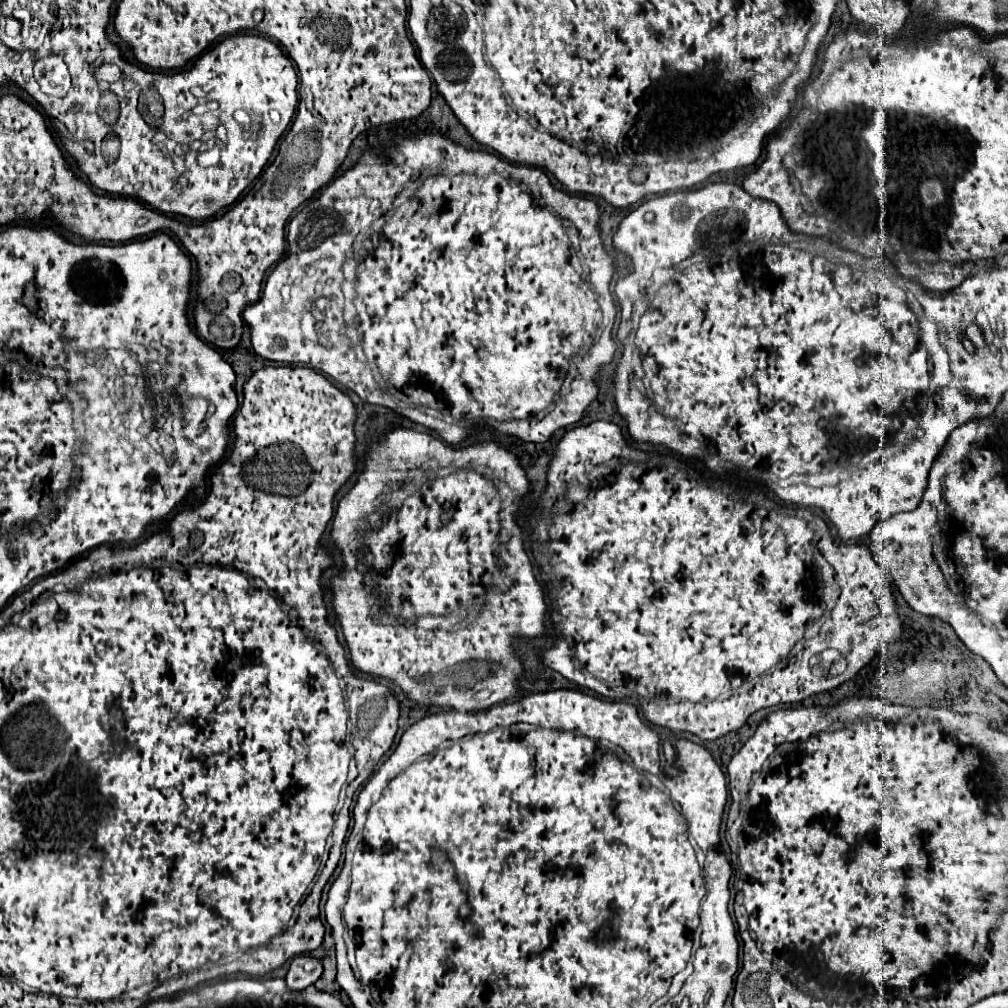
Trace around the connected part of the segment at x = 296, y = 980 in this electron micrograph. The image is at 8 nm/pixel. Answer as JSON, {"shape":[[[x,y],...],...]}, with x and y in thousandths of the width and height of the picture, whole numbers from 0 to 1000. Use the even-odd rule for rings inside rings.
{"shape":[[[294,948],[288,956],[288,962],[284,966],[284,976],[288,982],[302,982],[310,978],[319,966],[319,956],[315,950],[310,948]],[[308,950],[308,956],[306,956]]]}

